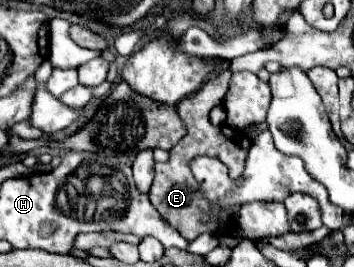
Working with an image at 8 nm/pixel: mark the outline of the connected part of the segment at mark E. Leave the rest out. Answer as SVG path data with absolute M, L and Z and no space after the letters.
M226 69L220 75L210 77L196 93L184 97L178 103L178 113L180 113L182 121L186 123L188 133L170 149L170 159L166 163L156 163L156 175L154 175L152 193L150 193L152 205L164 217L164 221L170 227L176 227L176 231L180 231L180 235L184 235L184 239L188 239L188 241L194 241L200 233L212 231L208 227L214 227L212 219L208 219L208 201L200 193L198 183L190 171L190 161L198 155L216 157L224 165L230 167L230 175L232 175L232 179L236 179L242 175L244 159L248 155L250 139L242 131L232 129L232 127L214 127L208 119L210 109L222 103L224 95L228 91L230 77L232 77L232 71Z

